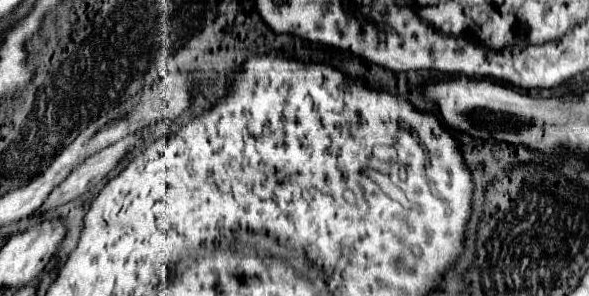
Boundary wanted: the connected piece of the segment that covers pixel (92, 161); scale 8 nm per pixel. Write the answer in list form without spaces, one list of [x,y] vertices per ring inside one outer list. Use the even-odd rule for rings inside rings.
[[[134,134],[134,136],[126,136],[120,142],[104,148],[98,154],[92,154],[90,158],[86,158],[80,166],[76,166],[76,170],[72,170],[44,200],[44,204],[34,212],[36,216],[42,216],[50,210],[56,210],[58,206],[82,196],[88,188],[96,186],[118,162],[120,158],[138,142],[142,140],[144,134]]]

